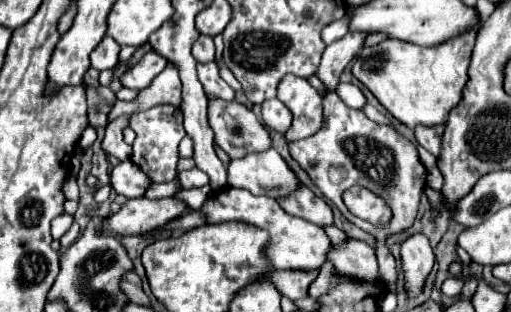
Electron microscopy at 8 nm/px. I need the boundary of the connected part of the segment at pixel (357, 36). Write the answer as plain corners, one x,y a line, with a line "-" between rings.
349,31
339,41
327,45
323,59
321,59
321,65
319,65
319,71
317,71
317,75
325,83
327,91
333,91
337,87
339,75
343,73
347,63
363,49
367,37
369,37
367,31
361,31
361,33

